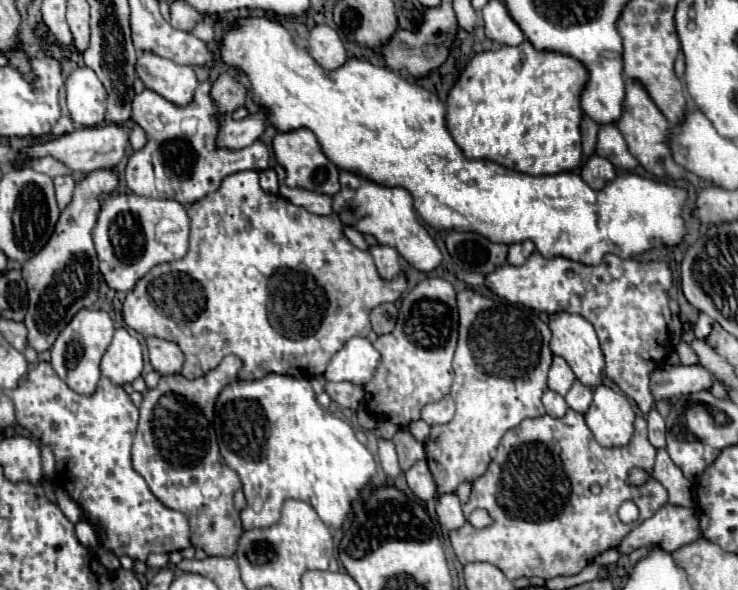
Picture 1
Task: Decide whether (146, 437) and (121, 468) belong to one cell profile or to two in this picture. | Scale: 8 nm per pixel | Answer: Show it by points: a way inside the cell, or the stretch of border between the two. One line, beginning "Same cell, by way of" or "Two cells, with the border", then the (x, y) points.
Two cells, with the border (138, 405), (138, 427), (132, 446), (133, 467), (139, 475), (145, 478), (151, 493), (163, 505), (166, 505), (169, 509), (180, 511), (185, 517)

